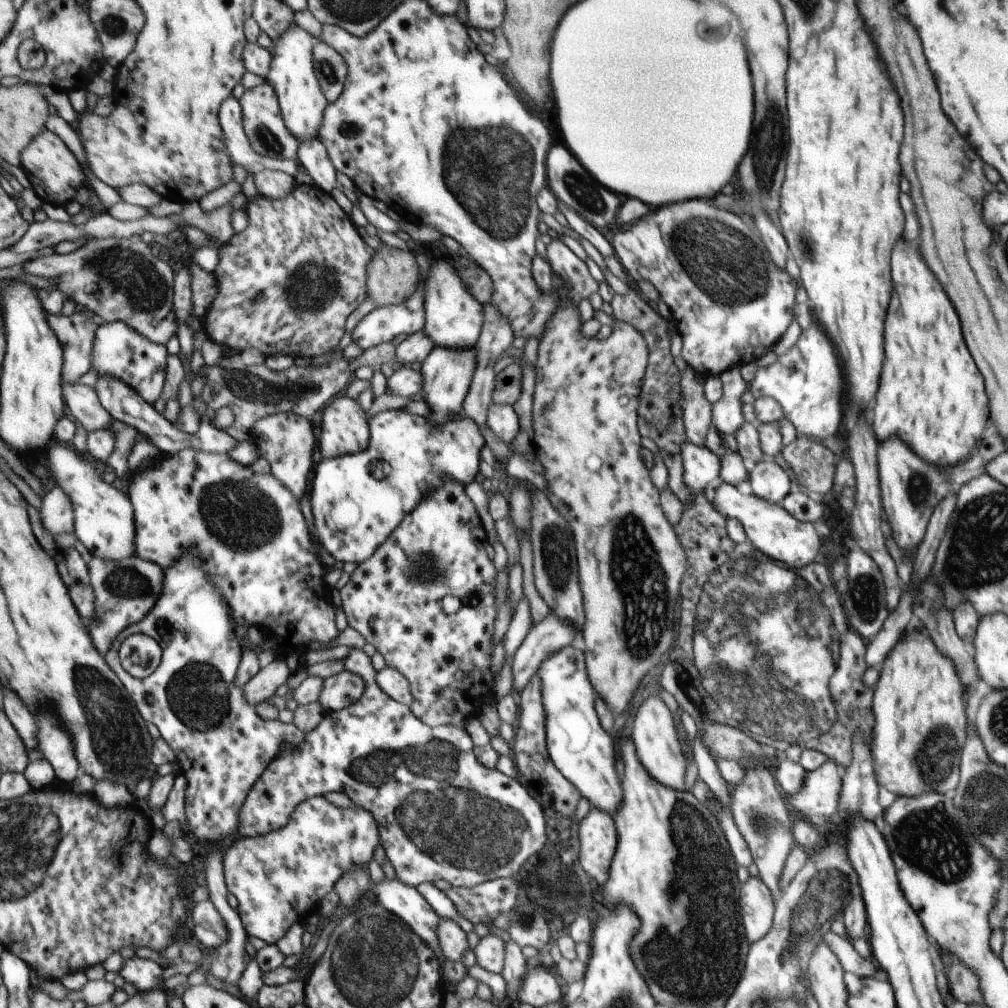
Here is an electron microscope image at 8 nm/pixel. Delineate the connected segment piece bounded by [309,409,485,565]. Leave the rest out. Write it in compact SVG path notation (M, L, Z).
M399 409L380 411L370 420L370 445L365 450L359 451L354 455L340 456L334 459L322 458L317 464L312 477L311 487L309 488L314 524L316 526L318 540L324 550L341 562L351 562L359 564L366 561L380 544L393 532L393 529L402 521L402 518L409 514L419 504L425 496L432 493L443 482L443 479L451 479L453 482L465 486L469 482L479 479L478 464L479 450L485 446L481 431L477 424L470 418L462 416L457 420L449 420L443 425L434 425L427 417L405 413Z

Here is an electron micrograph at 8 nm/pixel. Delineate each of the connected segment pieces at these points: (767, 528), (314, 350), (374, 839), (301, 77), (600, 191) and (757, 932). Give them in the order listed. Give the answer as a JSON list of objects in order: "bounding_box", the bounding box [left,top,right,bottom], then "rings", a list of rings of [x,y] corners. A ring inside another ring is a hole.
[{"bounding_box":[709,482,821,569],"rings":[[[715,482],[709,500],[713,506],[725,517],[735,518],[741,524],[747,540],[773,560],[783,562],[788,569],[809,565],[815,554],[821,548],[821,542],[813,530],[810,522],[799,522],[794,515],[790,515],[781,504],[770,503],[755,495],[744,495],[735,486],[723,482]]]},{"bounding_box":[205,184,375,358],"rings":[[[297,184],[296,189],[282,199],[257,196],[245,209],[250,218],[249,226],[218,249],[220,263],[215,275],[219,294],[205,318],[208,338],[227,350],[258,348],[267,357],[281,353],[317,358],[327,354],[341,342],[347,318],[365,300],[365,264],[369,264],[375,250],[361,240],[349,213],[319,186]]]},{"bounding_box":[224,796,380,945],"rings":[[[324,796],[303,801],[295,809],[289,824],[281,830],[262,837],[241,836],[224,852],[224,871],[229,892],[239,902],[237,909],[249,936],[277,945],[294,924],[307,924],[311,914],[315,911],[319,913],[321,900],[335,890],[335,884],[343,875],[358,867],[367,868],[367,862],[380,840],[377,823],[370,811],[357,803],[340,808]]]},{"bounding_box":[267,25,330,143],"rings":[[[299,25],[291,27],[280,36],[278,41],[275,41],[272,69],[267,78],[267,82],[278,91],[286,125],[301,143],[306,140],[319,139],[326,108],[330,104],[315,72],[313,60],[315,40],[313,35],[300,28]]]},{"bounding_box":[546,146,622,228],"rings":[[[551,146],[550,152],[547,153],[546,171],[547,187],[552,190],[557,200],[562,200],[584,221],[595,228],[605,228],[607,224],[616,220],[622,197],[597,183],[563,146]]]},{"bounding_box":[742,877,774,943],"rings":[[[747,877],[743,882],[742,897],[743,926],[750,943],[765,936],[771,928],[774,899],[770,890],[757,877]]]}]

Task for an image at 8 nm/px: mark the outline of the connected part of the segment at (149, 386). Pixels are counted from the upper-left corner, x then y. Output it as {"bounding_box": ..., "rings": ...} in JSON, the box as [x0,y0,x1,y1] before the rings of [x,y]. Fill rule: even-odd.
{"bounding_box":[92,322,167,404],"rings":[[[124,322],[103,323],[96,332],[94,340],[94,349],[92,352],[92,368],[98,373],[97,376],[113,377],[121,382],[128,384],[135,389],[147,402],[155,404],[161,394],[163,394],[163,386],[165,386],[165,368],[167,368],[167,346],[154,343],[146,336],[140,335],[137,330]]]}

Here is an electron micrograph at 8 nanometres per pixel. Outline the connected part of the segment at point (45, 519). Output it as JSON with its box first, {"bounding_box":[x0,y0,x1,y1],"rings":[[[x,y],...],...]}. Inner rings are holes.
{"bounding_box":[40,485,76,535],"rings":[[[59,485],[45,494],[40,514],[43,526],[51,535],[76,531],[74,502]]]}

